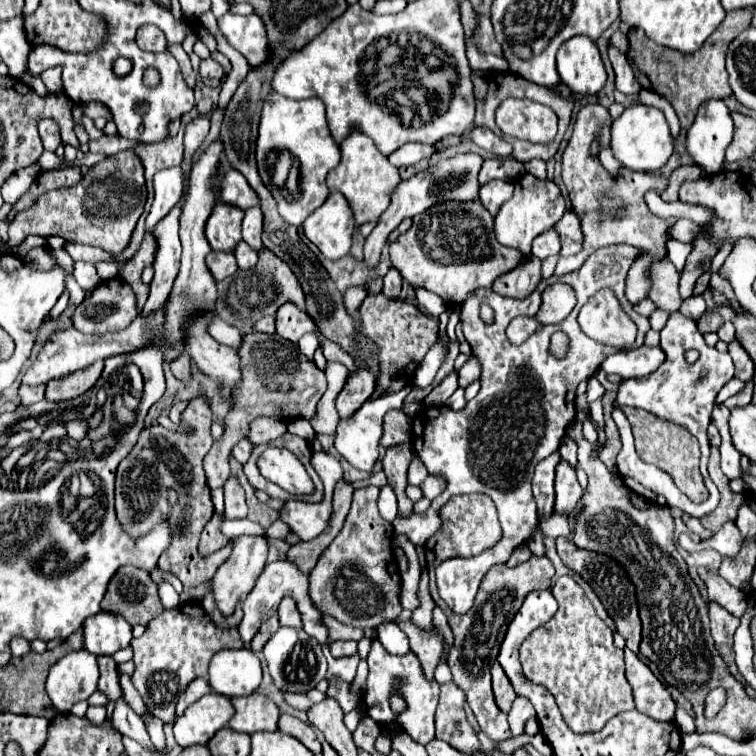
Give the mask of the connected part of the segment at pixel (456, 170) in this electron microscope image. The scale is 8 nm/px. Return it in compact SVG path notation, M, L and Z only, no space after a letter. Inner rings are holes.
M456 154L454 158L442 160L434 170L432 176L434 178L424 178L424 182L416 182L414 180L402 180L400 186L396 188L396 194L388 206L388 210L380 216L376 228L370 232L370 236L366 238L364 244L364 260L370 266L376 266L380 260L380 250L388 240L388 234L406 218L406 216L416 216L422 214L426 208L434 206L436 202L444 202L444 200L476 200L478 198L478 172L482 166L482 158L478 154Z

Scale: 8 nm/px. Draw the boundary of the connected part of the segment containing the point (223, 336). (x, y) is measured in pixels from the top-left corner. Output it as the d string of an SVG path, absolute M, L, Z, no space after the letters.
M218 316L208 324L208 334L210 334L214 340L218 340L220 344L226 344L226 346L232 346L232 348L240 346L240 332L238 332L232 324L224 322L224 320L218 318Z

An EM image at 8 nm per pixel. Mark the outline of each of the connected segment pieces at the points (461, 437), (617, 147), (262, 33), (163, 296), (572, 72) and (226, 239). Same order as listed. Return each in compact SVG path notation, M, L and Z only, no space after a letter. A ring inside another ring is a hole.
M624 244L604 246L596 250L584 262L580 270L560 276L560 282L572 286L574 292L578 292L576 308L570 312L568 320L562 320L552 326L542 326L534 336L530 336L520 346L510 344L510 340L506 338L506 326L516 316L534 316L540 306L540 294L546 290L546 286L554 284L558 276L542 280L540 286L524 300L504 298L496 294L492 288L484 288L480 290L480 294L472 294L472 298L464 302L462 306L464 336L470 342L472 352L480 362L482 388L478 396L470 400L466 408L460 412L454 412L446 406L434 406L414 418L414 424L412 424L414 450L430 474L444 476L446 488L440 496L432 500L426 512L422 514L412 512L410 516L398 514L398 518L392 522L396 534L404 534L416 546L424 546L426 540L438 528L438 508L444 506L444 502L452 498L454 494L482 492L494 500L498 508L498 518L502 518L502 530L504 530L502 540L494 548L478 556L448 559L435 570L439 595L454 612L460 612L460 614L468 612L474 606L474 598L476 598L476 592L480 588L484 574L494 564L506 564L514 548L524 544L536 530L538 514L536 514L536 502L530 490L534 468L540 460L548 458L560 448L566 428L576 416L576 406L574 406L576 386L584 378L592 376L600 368L600 364L606 360L606 356L618 352L616 348L594 342L580 330L576 322L580 308L598 290L612 288L622 310L638 326L634 348L644 344L644 334L650 330L650 322L648 318L636 314L632 310L632 304L624 298L624 278L636 254L638 250L632 250L632 246L624 246ZM484 302L494 308L494 324L484 324L478 316L480 304ZM556 330L564 332L570 340L568 352L564 358L554 358L554 354L550 352L550 336Z
M636 104L626 108L622 116L612 122L610 134L612 134L612 150L616 158L620 158L620 162L624 162L624 166L632 170L656 172L668 162L674 150L674 138L670 134L670 126L664 114L654 106Z
M224 14L222 18L218 18L218 28L228 40L228 44L242 52L252 66L258 66L270 58L266 30L256 14L252 16Z
M182 202L166 216L162 218L156 228L156 240L158 240L158 250L154 258L154 278L150 284L150 296L140 312L140 316L148 316L156 312L164 302L168 300L168 294L172 290L172 282L176 280L178 268L180 268L180 238L178 238L178 218L180 218L180 206Z
M576 36L558 50L558 74L574 94L596 94L606 82L598 46L588 36Z
M218 202L212 210L212 216L206 222L206 238L212 250L232 252L236 244L242 240L240 226L242 226L244 212L236 206Z

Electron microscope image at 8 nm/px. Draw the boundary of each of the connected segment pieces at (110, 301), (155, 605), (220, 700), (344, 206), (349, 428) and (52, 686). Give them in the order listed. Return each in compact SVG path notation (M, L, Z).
M110 278L98 284L80 306L74 310L74 328L84 334L106 334L106 332L120 332L130 326L130 322L136 318L136 296L128 284L124 284L122 278Z
M120 566L116 570L100 606L104 612L120 614L132 626L148 626L164 612L158 586L146 570L136 566Z
M206 694L194 702L184 716L174 722L174 738L182 748L192 744L206 744L226 722L234 716L230 698L220 694Z
M332 192L328 200L304 222L306 238L316 244L328 260L340 260L350 252L354 230L356 224L352 208L340 192Z
M408 385L401 391L383 396L375 401L366 402L360 410L356 410L346 420L340 420L340 426L336 430L336 450L358 470L372 470L372 466L378 460L378 442L383 433L383 417L387 410L402 410L406 396L411 392L412 386Z
M78 650L60 658L60 662L50 668L46 678L46 692L60 712L70 712L76 702L88 700L96 692L96 686L96 656L88 654L86 650Z

